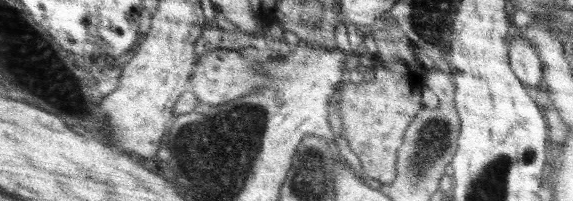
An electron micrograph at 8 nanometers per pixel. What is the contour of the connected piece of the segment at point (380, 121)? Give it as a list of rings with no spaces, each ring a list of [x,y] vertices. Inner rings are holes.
[[[385,21],[380,29],[373,31],[378,52],[366,61],[377,67],[375,79],[359,84],[345,83],[340,89],[341,99],[336,101],[343,124],[342,138],[347,139],[353,153],[361,159],[363,174],[382,185],[389,185],[396,178],[396,151],[403,143],[403,133],[411,125],[411,119],[423,109],[421,89],[425,87],[427,73],[423,73],[423,65],[415,61],[415,45],[404,33],[393,21]],[[383,65],[387,73],[379,69]]]

